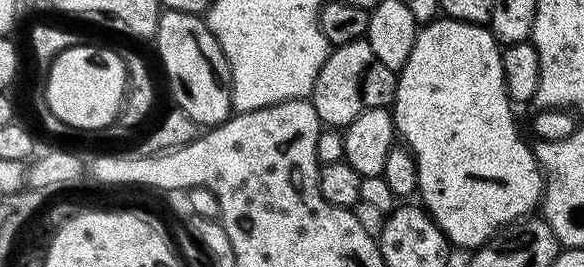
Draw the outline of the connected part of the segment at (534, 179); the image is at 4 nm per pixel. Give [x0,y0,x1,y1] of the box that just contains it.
[393,17,544,249]

